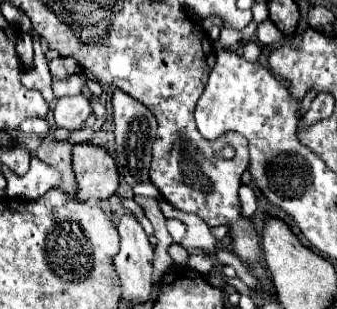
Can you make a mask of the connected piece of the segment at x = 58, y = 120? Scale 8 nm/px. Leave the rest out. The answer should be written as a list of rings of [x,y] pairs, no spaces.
[[[85,95],[61,97],[55,103],[53,119],[57,127],[65,127],[69,131],[77,131],[83,127],[85,119],[91,115],[91,105]]]

